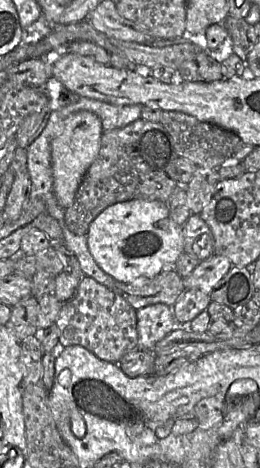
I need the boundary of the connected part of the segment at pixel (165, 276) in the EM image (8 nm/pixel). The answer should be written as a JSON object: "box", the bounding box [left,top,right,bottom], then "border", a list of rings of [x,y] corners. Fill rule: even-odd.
{"box":[108,269,185,310],"border":[[[165,269],[153,278],[139,278],[108,287],[120,294],[135,310],[155,303],[173,306],[185,290],[183,277],[175,269]]]}

